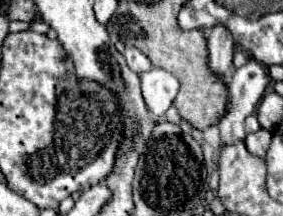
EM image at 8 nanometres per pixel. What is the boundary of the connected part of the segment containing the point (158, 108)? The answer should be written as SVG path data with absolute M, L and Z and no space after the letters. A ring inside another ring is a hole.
M151 69L147 73L141 73L139 79L149 113L155 117L163 117L179 91L177 77L165 69Z

